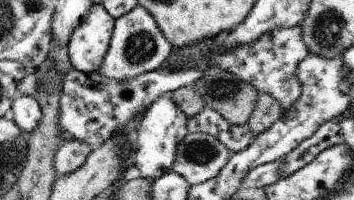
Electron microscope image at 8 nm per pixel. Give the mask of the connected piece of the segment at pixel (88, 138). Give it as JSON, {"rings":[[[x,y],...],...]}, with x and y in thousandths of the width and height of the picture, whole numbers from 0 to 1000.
{"rings":[[[463,315],[446,350],[395,370],[390,390],[356,400],[353,415],[345,400],[302,390],[277,360],[246,370],[218,345],[192,350],[175,385],[178,435],[167,505],[167,630],[178,695],[172,725],[203,690],[243,705],[251,730],[305,705],[322,685],[333,650],[350,660],[356,625],[367,625],[376,600],[384,600],[381,575],[407,560],[407,545],[441,505],[446,485],[475,475],[514,430],[542,430],[556,395],[568,390],[568,375],[576,375],[576,360],[585,360],[588,335],[599,330],[579,320],[565,340],[531,340],[520,325],[514,340],[480,340],[472,315]]]}

